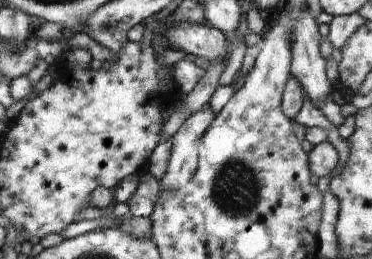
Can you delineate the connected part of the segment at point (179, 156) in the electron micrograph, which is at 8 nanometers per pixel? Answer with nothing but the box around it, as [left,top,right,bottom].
[159,108,215,192]

